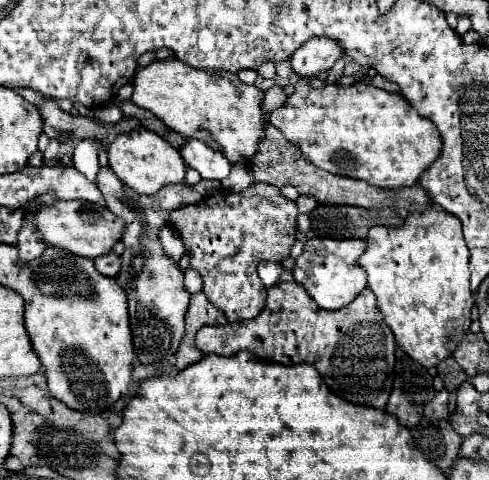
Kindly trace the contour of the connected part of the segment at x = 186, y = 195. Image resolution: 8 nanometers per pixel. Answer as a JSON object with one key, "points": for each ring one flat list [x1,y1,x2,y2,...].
{"points":[[101,168,97,176,97,186,107,200,107,208,125,220,127,232,121,242,125,244,125,252,121,254,121,270,117,274,119,286,127,292,129,300,129,320,133,332,133,344,141,364,173,364,173,354,183,336,183,316,189,306,189,294,183,286,183,272,179,266,165,256,157,232,167,226,169,210,201,202,203,196,197,192,189,192,183,184,165,186,153,196,143,196,125,186,111,168]]}

